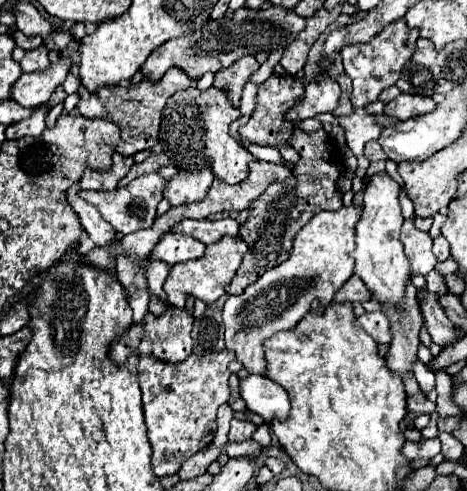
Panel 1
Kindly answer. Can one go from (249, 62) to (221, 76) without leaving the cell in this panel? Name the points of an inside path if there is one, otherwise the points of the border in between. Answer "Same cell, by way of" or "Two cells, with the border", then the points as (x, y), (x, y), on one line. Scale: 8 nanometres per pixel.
Same cell, by way of (238, 78)

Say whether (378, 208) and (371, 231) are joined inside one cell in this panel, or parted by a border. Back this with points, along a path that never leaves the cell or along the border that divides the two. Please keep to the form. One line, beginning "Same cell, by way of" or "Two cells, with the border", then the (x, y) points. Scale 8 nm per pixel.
Same cell, by way of (378, 218)

